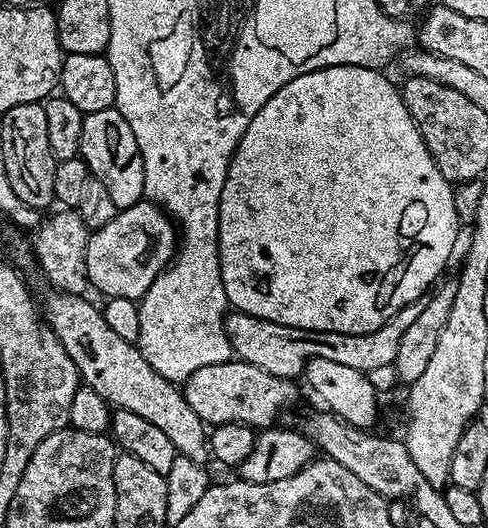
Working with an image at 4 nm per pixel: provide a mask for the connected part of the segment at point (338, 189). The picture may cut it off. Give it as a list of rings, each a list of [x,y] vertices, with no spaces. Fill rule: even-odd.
[[[329,66],[308,72],[284,84],[284,88],[280,88],[280,92],[276,92],[276,96],[272,96],[256,116],[252,116],[252,124],[248,124],[230,161],[218,205],[220,272],[226,301],[235,311],[301,330],[367,334],[384,325],[392,315],[400,312],[400,308],[415,305],[443,277],[442,269],[450,262],[450,253],[460,229],[454,186],[442,175],[440,168],[436,168],[418,125],[402,102],[401,89],[393,86],[384,75],[382,70],[363,66]]]

